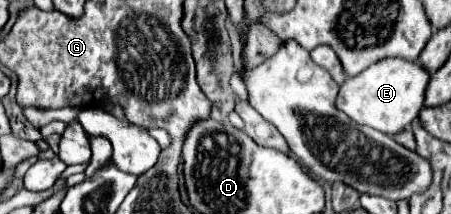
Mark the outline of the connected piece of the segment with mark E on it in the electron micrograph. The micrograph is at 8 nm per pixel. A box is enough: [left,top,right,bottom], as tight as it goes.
[337,59,429,135]

